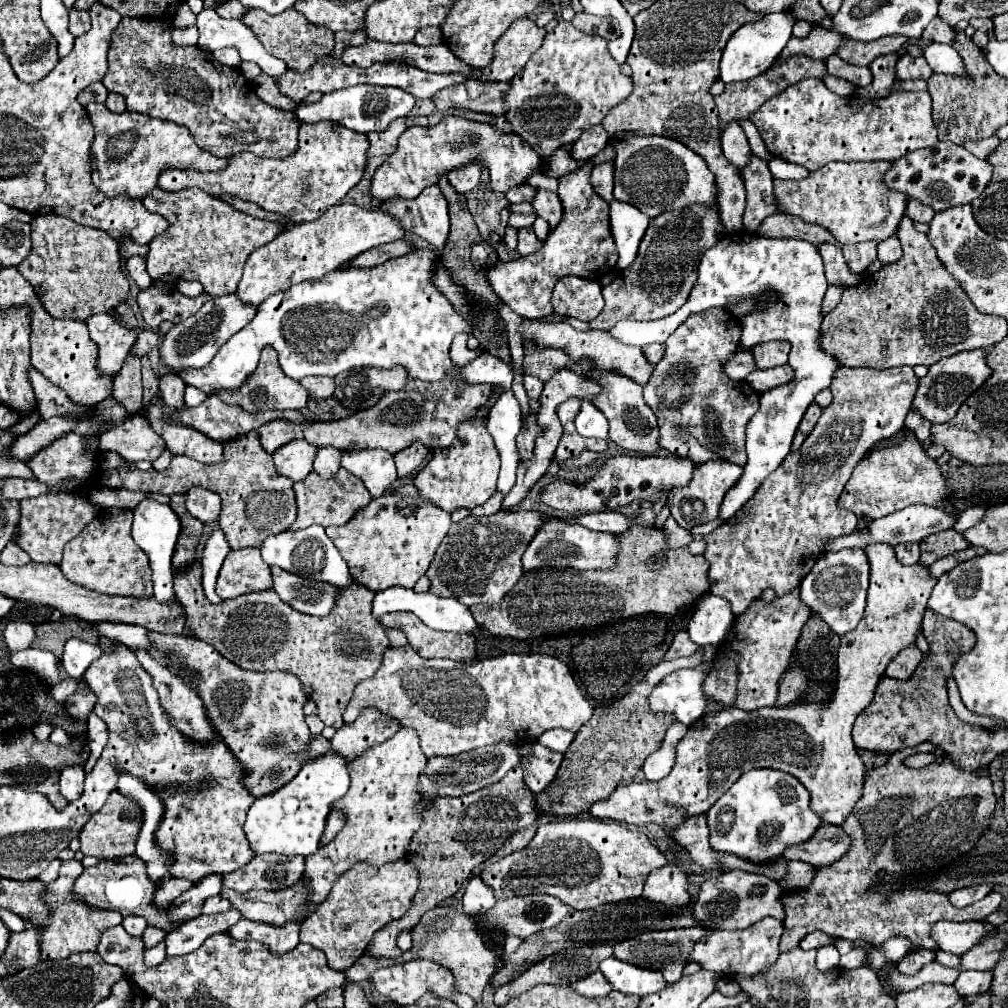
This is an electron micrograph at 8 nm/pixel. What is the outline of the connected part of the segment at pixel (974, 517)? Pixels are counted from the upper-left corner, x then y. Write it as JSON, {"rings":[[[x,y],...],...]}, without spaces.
{"rings":[[[970,507],[970,509],[964,509],[962,513],[958,513],[958,521],[952,527],[962,533],[966,527],[976,525],[982,517],[984,517],[984,509],[982,507]]]}

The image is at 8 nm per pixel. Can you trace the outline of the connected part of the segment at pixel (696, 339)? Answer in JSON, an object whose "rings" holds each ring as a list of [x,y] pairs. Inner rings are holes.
{"rings":[[[708,309],[702,313],[690,315],[668,339],[666,353],[656,365],[650,383],[644,387],[644,401],[654,411],[660,427],[660,447],[668,449],[672,455],[690,457],[696,465],[710,459],[724,459],[740,467],[746,465],[746,423],[759,409],[756,394],[748,395],[748,389],[742,381],[732,381],[722,371],[722,363],[728,361],[740,345],[740,323],[724,309]]]}

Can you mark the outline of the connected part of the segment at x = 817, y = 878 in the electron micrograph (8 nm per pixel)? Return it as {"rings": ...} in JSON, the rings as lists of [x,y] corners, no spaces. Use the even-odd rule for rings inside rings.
{"rings":[[[900,749],[890,755],[886,765],[866,773],[862,797],[842,825],[852,837],[850,851],[834,865],[816,869],[810,887],[784,893],[782,903],[786,919],[780,941],[782,953],[796,947],[802,937],[816,929],[830,937],[860,939],[866,943],[880,943],[892,935],[902,935],[926,949],[936,949],[930,937],[934,921],[976,921],[998,909],[1002,901],[998,891],[992,891],[982,901],[968,907],[968,911],[956,911],[944,893],[930,893],[916,887],[894,891],[890,897],[870,891],[872,885],[884,883],[884,879],[924,871],[922,865],[952,861],[968,853],[990,829],[996,811],[996,795],[988,777],[964,773],[956,769],[948,757],[942,765],[932,763],[924,769],[908,769],[904,765],[906,757],[908,753]],[[878,871],[884,873],[878,875]]]}

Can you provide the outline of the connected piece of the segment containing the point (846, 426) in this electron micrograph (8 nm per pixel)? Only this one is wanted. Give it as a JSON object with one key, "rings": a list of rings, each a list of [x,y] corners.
{"rings":[[[840,367],[830,385],[834,399],[822,411],[814,431],[808,435],[802,447],[796,453],[790,453],[786,461],[782,461],[782,465],[770,477],[766,477],[766,481],[758,487],[758,493],[754,493],[754,497],[730,521],[704,535],[704,541],[708,543],[704,557],[710,563],[710,593],[724,597],[730,603],[734,617],[740,617],[766,587],[772,587],[778,597],[790,593],[814,567],[828,539],[848,535],[856,529],[858,517],[852,511],[838,509],[836,501],[854,467],[870,451],[870,447],[880,439],[894,437],[904,427],[916,387],[918,377],[914,375],[912,367],[880,371],[866,367]]]}

